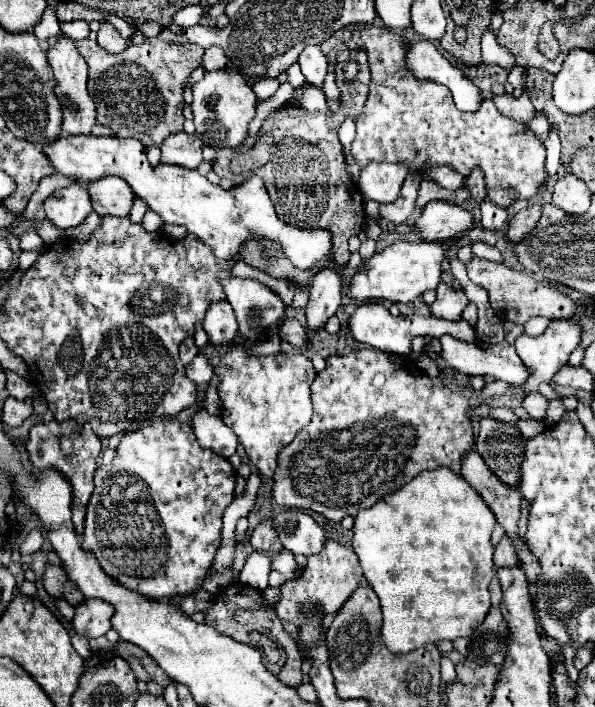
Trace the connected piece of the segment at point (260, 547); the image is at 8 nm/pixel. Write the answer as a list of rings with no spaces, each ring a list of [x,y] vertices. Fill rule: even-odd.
[[[265,518],[251,532],[251,546],[257,552],[265,552],[265,554],[271,554],[271,556],[279,554],[281,544],[279,544],[279,536],[275,536],[275,528],[271,528],[271,518]]]

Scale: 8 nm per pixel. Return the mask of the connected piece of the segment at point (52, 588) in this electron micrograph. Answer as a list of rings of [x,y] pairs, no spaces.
[[[47,566],[43,582],[45,582],[45,590],[51,598],[63,598],[71,606],[79,606],[83,602],[83,596],[79,592],[75,592],[77,588],[71,586],[71,582],[61,566]]]

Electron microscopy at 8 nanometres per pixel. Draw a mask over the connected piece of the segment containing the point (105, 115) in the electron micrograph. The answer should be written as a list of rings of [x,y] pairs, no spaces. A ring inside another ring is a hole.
[[[163,28],[161,34],[155,38],[147,38],[143,44],[135,46],[129,44],[125,52],[121,54],[109,54],[103,48],[99,48],[93,40],[75,40],[75,46],[79,48],[79,54],[87,60],[89,66],[89,92],[91,98],[97,104],[97,122],[109,126],[117,136],[123,138],[135,138],[143,146],[159,146],[169,134],[183,130],[183,90],[189,84],[189,78],[195,68],[201,66],[203,48],[197,44],[188,42],[181,34],[171,32],[169,28]]]

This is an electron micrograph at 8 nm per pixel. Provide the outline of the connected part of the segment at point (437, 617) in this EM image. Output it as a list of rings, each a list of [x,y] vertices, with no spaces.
[[[449,468],[421,472],[379,504],[361,510],[353,524],[353,550],[359,556],[369,586],[381,600],[385,646],[393,654],[405,654],[441,640],[467,638],[483,622],[491,608],[489,585],[493,580],[491,534],[497,520],[481,496]]]

